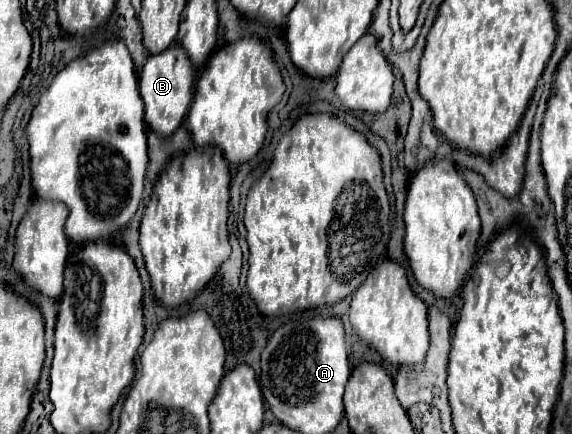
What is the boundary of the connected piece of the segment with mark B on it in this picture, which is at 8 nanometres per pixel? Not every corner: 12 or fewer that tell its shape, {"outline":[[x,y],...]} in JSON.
{"outline":[[173,42],[139,76],[145,120],[169,136],[193,98],[195,68]]}

